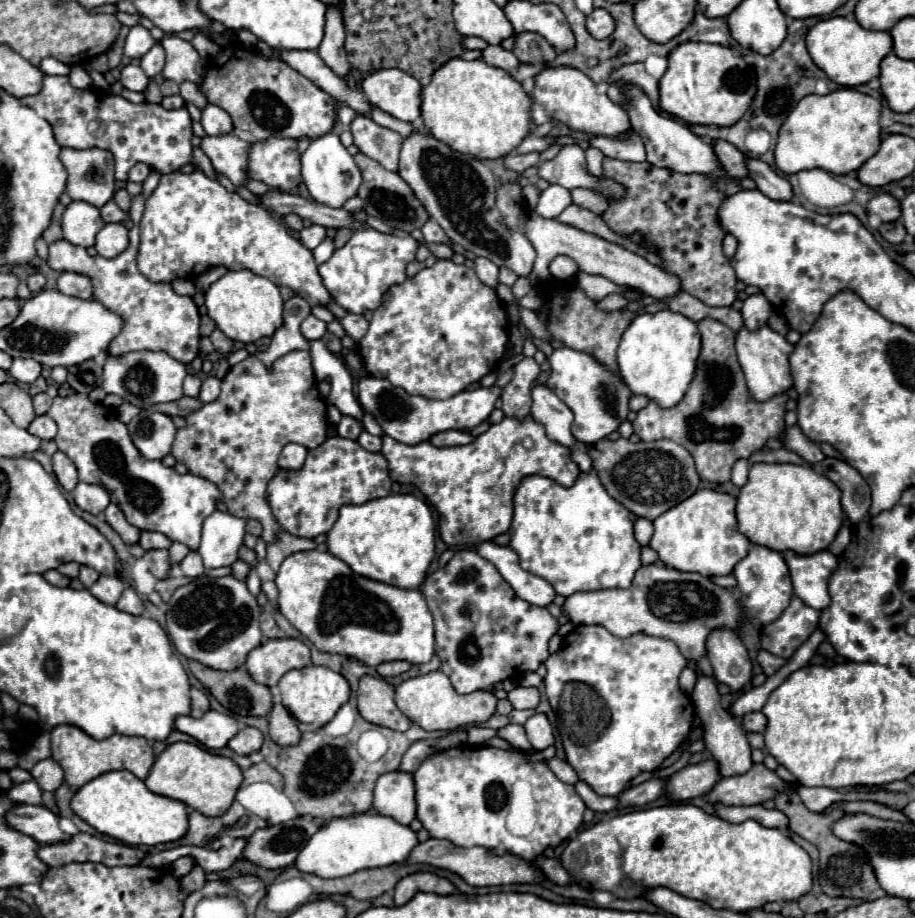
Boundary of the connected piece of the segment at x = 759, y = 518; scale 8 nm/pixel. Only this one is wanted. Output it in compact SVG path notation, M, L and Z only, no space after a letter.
M753 464L749 470L749 482L741 488L737 498L737 520L739 530L753 544L785 552L793 550L797 554L813 554L827 550L827 546L837 536L843 526L843 508L841 508L841 490L813 466L807 464Z

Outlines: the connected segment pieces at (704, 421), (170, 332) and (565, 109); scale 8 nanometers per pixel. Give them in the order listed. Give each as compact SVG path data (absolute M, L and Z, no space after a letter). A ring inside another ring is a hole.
M701 320L701 352L697 358L695 378L691 380L685 396L673 408L663 408L657 402L649 402L637 412L633 420L635 434L645 440L669 438L691 452L697 474L707 482L727 482L731 478L731 466L739 458L749 458L755 450L761 450L769 438L779 438L785 428L785 404L787 394L777 394L765 402L751 398L743 370L735 354L735 332L717 320Z
M143 192L137 194L133 198L133 206L129 210L129 216L133 220L133 228L129 230L129 246L115 258L101 258L101 256L89 256L85 248L81 246L73 246L67 240L55 240L49 244L49 258L47 264L53 270L61 270L61 272L81 272L85 276L89 276L93 280L93 296L95 300L99 300L103 306L107 306L109 310L117 312L123 320L125 326L121 330L121 334L109 344L107 352L113 356L121 356L127 352L137 352L137 350L165 350L169 356L173 356L175 360L187 364L191 362L197 352L199 352L199 312L197 306L193 302L191 296L179 296L173 292L171 284L155 284L149 282L139 270L137 270L137 248L139 248L139 220L143 216L143 206L145 206L145 196Z
M545 66L533 80L533 98L537 96L537 102L545 108L547 116L553 116L559 122L565 122L571 130L583 130L587 134L595 136L617 136L631 128L627 112L611 102L607 94L601 94L597 86L577 68L569 66ZM573 74L573 76L571 76ZM537 92L537 94L535 94Z

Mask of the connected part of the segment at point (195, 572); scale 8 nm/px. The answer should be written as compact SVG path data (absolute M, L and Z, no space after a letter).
M189 552L189 554L181 560L179 568L181 568L181 574L183 574L183 576L189 576L189 578L201 576L201 574L205 572L205 566L203 566L203 560L201 560L199 552Z

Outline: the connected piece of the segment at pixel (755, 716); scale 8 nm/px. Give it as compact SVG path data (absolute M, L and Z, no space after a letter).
M749 712L741 718L741 726L745 732L763 732L767 718L761 712Z

